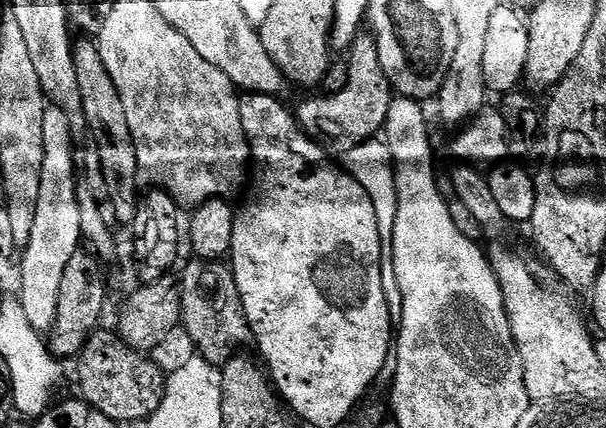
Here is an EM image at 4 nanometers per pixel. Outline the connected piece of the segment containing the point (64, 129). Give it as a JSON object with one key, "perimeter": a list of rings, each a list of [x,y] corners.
{"perimeter":[[[55,107],[45,108],[42,115],[42,187],[38,191],[38,207],[34,211],[34,227],[30,230],[30,241],[22,251],[21,257],[24,258],[20,261],[20,293],[18,293],[18,300],[22,303],[22,311],[26,311],[30,327],[34,327],[34,331],[41,335],[51,330],[54,315],[58,315],[58,287],[62,287],[62,271],[66,271],[70,255],[74,255],[82,245],[76,195],[78,153],[72,150],[72,140],[74,134],[70,127],[68,112]]]}

